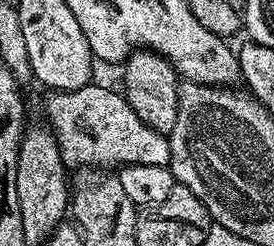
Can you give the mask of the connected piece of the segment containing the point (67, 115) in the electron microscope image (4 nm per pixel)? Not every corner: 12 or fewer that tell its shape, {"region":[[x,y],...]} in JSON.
{"region":[[58,91],[47,117],[68,167],[166,165],[171,142],[122,92]]}

